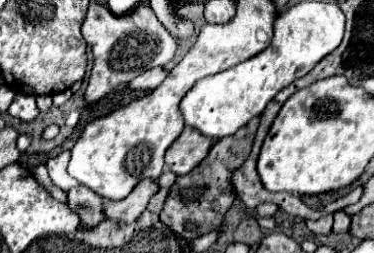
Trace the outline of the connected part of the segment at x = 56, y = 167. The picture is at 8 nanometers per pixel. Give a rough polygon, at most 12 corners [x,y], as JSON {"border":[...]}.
{"border":[[70,151],[46,161],[54,185],[62,191],[76,187],[66,171]]}

